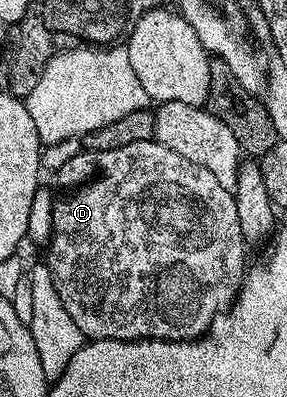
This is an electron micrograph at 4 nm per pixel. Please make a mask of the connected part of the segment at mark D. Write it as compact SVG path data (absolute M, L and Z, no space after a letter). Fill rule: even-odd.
M151 138L147 141L135 141L135 145L123 145L123 149L102 151L83 149L78 155L71 157L71 161L63 165L63 169L56 171L55 179L61 192L56 187L57 192L52 205L52 235L47 244L47 251L49 251L47 266L51 273L51 281L55 285L55 293L59 293L59 301L63 301L63 309L67 309L71 321L79 325L86 340L199 339L237 300L247 270L247 262L245 263L247 244L243 229L239 225L239 209L233 200L233 192L223 189L223 185L215 178L215 173L211 173L211 169L203 169L203 165L195 165L187 157L175 153L175 149L167 149L167 145L158 143L156 138Z

